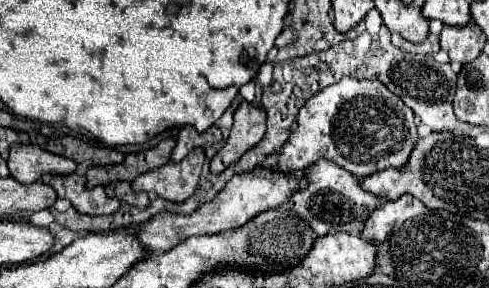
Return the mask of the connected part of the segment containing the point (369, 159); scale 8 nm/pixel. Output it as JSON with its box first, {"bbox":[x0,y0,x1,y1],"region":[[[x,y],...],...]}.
{"bbox":[268,77,418,177],"region":[[[344,77],[340,83],[336,83],[336,85],[330,85],[330,87],[326,87],[326,89],[322,89],[320,93],[316,93],[314,97],[310,97],[308,101],[306,101],[306,105],[302,107],[302,111],[298,113],[298,117],[296,117],[296,129],[292,129],[290,131],[290,137],[288,137],[288,141],[278,149],[278,163],[274,165],[274,167],[268,167],[268,169],[274,169],[274,171],[280,171],[280,173],[296,173],[296,171],[304,171],[304,167],[310,167],[312,163],[316,163],[318,159],[328,159],[328,161],[334,161],[336,165],[340,165],[342,169],[346,169],[346,171],[350,171],[352,175],[356,175],[356,177],[364,177],[364,175],[370,175],[370,173],[376,173],[376,171],[380,171],[380,169],[386,169],[386,167],[402,167],[404,163],[406,163],[406,159],[408,159],[408,155],[410,155],[410,151],[412,151],[412,147],[415,146],[418,140],[417,126],[414,125],[414,113],[402,103],[402,99],[400,97],[396,97],[386,85],[382,85],[380,81],[366,81],[366,79],[354,79],[354,77]]]}

